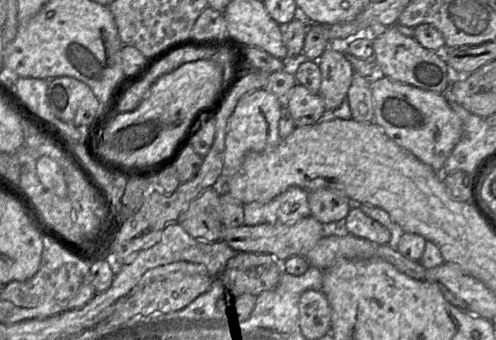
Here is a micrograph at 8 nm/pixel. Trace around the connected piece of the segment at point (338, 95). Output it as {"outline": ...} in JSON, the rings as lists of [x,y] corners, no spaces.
{"outline":[[[328,46],[317,61],[321,72],[318,94],[324,101],[328,115],[347,97],[355,74],[345,54]]]}

